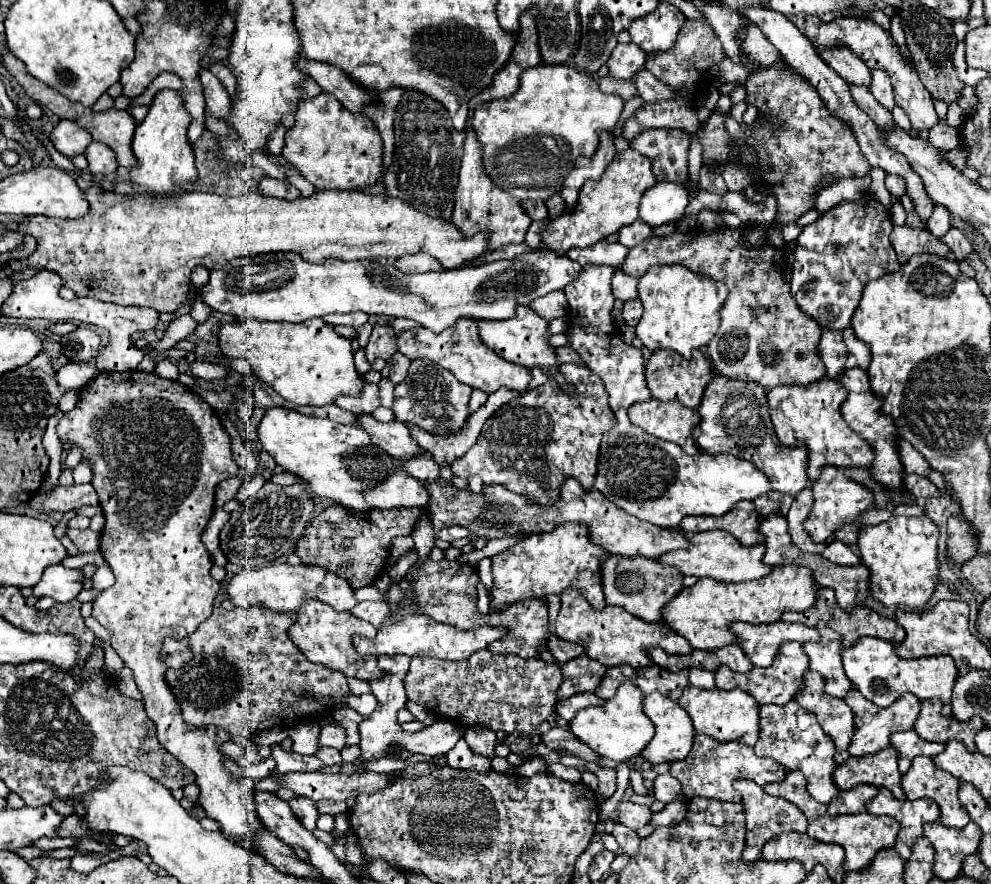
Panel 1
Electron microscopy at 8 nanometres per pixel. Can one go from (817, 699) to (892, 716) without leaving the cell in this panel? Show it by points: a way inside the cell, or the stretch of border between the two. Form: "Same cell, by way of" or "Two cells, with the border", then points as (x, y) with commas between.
Two cells, with the border (844, 699), (844, 702), (852, 709), (855, 716), (855, 732), (848, 748), (851, 757)

